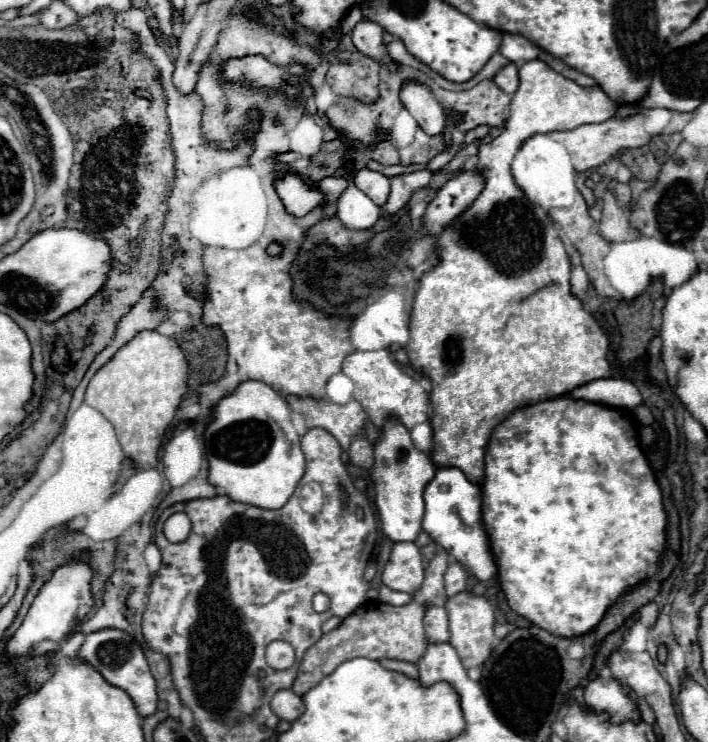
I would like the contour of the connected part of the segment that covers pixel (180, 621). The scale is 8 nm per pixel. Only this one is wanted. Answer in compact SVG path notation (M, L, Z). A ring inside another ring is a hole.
M312 428L302 436L302 452L306 456L306 472L298 488L308 482L322 484L326 508L318 514L306 514L300 508L296 494L280 510L264 510L234 502L228 496L216 496L174 504L166 508L156 522L156 544L162 552L162 568L152 582L142 632L152 650L168 654L174 686L182 704L192 710L196 722L216 720L232 726L248 716L256 716L256 710L274 692L292 688L304 652L322 636L322 624L332 616L348 616L366 602L368 582L364 580L364 568L378 536L372 506L348 476L340 458L342 448L334 436L322 428ZM342 488L348 490L348 506L342 504ZM356 510L364 512L364 520ZM176 512L186 512L190 516L192 532L184 542L172 544L162 534L162 524ZM316 592L324 592L330 598L330 610L322 614L314 612L312 596ZM272 640L286 640L296 648L296 664L292 668L274 670L266 664L264 652ZM258 672L266 672L266 682L256 682Z

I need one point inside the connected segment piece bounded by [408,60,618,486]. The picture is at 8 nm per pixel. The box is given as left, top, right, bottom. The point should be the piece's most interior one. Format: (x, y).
(497, 330)

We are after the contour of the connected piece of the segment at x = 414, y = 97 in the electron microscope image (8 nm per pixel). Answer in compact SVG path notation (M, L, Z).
M412 80L404 82L400 90L400 100L426 134L434 136L444 132L446 126L444 108L438 104L438 100L434 98L432 90L426 84Z

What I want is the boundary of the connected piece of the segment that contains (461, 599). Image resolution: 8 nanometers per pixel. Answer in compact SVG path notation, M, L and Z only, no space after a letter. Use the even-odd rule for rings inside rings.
M460 592L458 596L450 596L444 604L446 612L450 612L450 644L454 644L462 666L478 668L490 656L494 644L498 644L494 636L494 608L486 596L474 596L470 592Z

